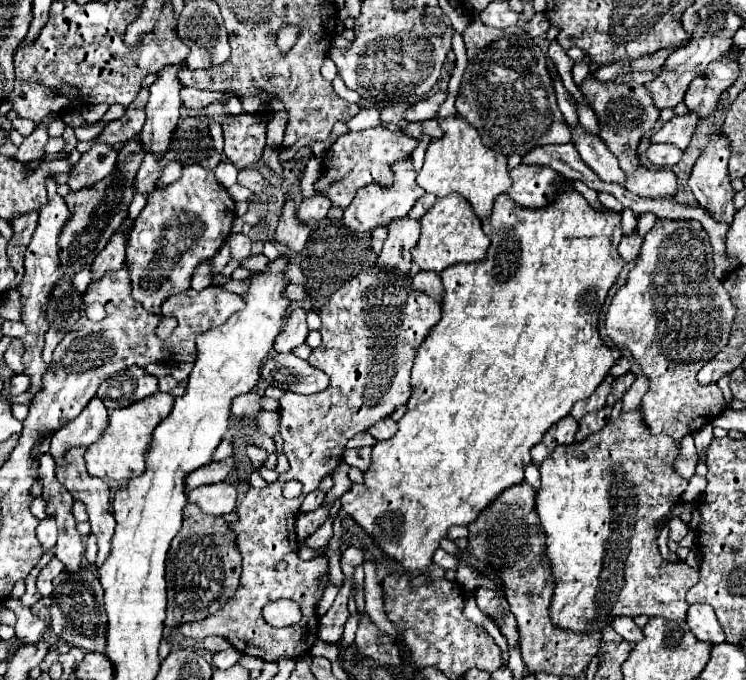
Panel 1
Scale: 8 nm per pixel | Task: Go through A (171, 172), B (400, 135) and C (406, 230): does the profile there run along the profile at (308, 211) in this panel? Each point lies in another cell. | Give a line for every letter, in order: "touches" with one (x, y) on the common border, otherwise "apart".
A: apart
B: touches (324, 196)
C: apart

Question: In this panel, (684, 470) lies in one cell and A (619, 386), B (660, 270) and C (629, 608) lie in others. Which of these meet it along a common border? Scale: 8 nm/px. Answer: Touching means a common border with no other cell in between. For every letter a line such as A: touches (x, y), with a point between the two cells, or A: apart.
A: apart
B: touches (684, 437)
C: touches (672, 466)

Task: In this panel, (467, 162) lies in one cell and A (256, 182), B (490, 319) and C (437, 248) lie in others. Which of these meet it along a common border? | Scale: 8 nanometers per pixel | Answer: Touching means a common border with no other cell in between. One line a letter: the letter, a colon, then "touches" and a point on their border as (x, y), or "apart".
A: apart
B: touches (493, 206)
C: touches (464, 199)

